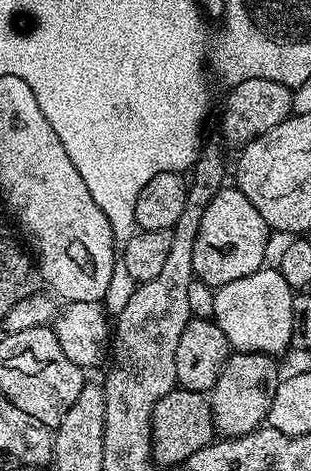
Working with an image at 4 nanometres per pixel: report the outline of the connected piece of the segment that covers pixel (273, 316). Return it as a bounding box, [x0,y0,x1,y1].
[212,268,295,356]

